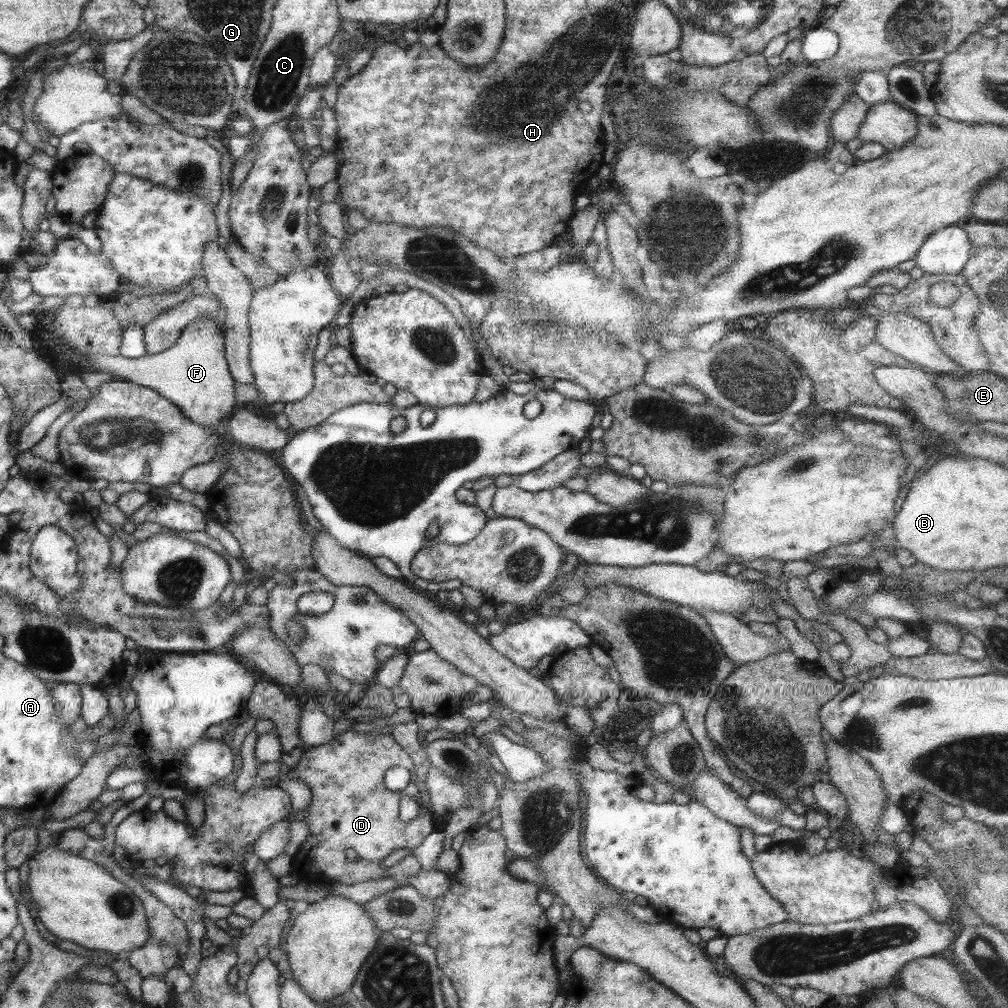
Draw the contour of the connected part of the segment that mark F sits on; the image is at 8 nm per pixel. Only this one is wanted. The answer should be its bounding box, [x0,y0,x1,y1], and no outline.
[49,316,238,429]

